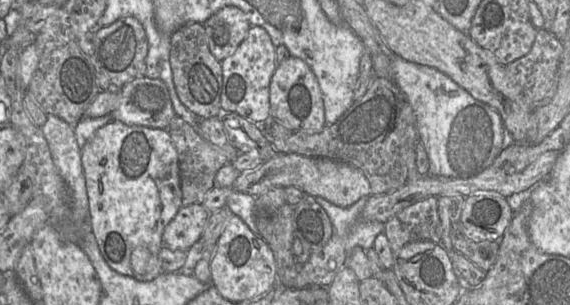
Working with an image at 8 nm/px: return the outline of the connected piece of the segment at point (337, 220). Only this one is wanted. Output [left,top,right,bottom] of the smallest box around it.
[315,197,385,255]

